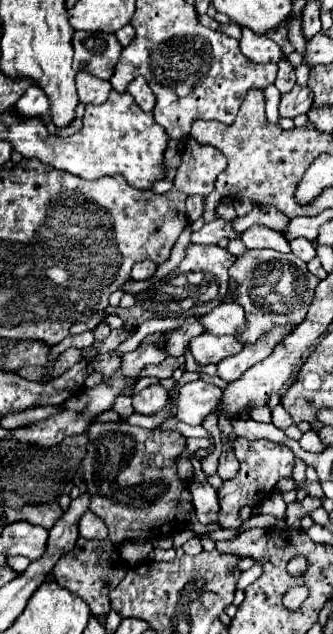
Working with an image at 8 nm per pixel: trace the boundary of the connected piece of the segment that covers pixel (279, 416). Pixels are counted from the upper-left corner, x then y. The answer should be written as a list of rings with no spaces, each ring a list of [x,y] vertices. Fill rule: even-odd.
[[[278,404],[272,409],[272,423],[279,429],[285,430],[293,423],[293,420],[282,405]]]

